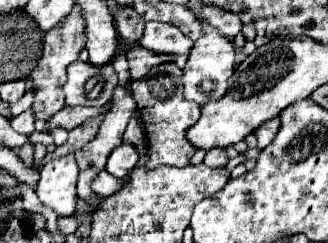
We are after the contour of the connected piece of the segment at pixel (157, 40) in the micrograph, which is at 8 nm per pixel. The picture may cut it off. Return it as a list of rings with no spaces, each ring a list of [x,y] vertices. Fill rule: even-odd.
[[[147,22],[139,44],[159,54],[189,54],[195,42],[171,24]]]

